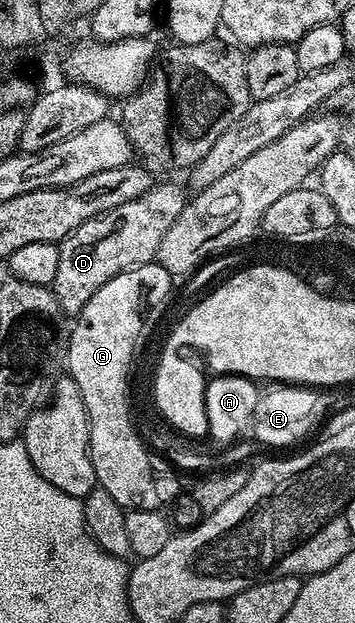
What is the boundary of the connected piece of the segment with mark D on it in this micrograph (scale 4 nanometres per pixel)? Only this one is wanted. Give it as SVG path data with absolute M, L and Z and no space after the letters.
M156 182L141 197L137 197L133 201L125 201L123 205L117 205L105 214L93 217L79 226L69 238L59 244L59 260L57 261L57 275L53 290L55 300L59 302L60 312L67 314L68 311L68 316L71 317L78 315L79 310L89 301L89 297L93 297L93 293L97 293L97 289L101 289L101 285L105 285L105 281L117 277L123 271L152 262L161 245L161 237L165 237L169 225L173 225L173 221L177 221L177 217L188 202L189 195L186 195L177 184Z

